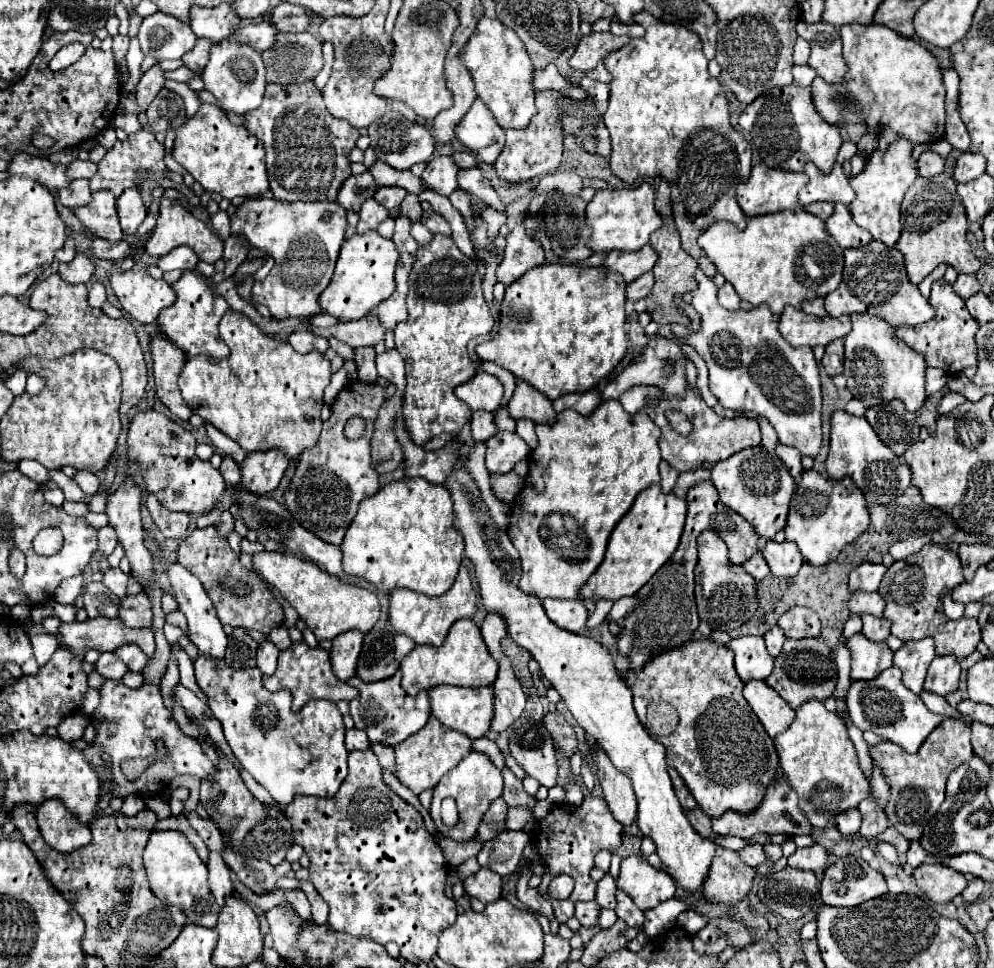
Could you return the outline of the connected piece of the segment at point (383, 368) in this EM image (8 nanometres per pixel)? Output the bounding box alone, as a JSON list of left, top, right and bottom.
[376,349,406,391]

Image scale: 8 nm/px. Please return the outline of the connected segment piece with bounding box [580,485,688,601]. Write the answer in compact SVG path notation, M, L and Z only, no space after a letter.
M652 485L644 489L632 509L622 517L616 529L610 535L608 549L600 567L590 575L588 583L580 587L582 599L608 599L618 601L622 597L632 597L644 587L650 577L672 557L680 543L680 535L686 521L686 501L676 497L674 493L664 493L660 485Z

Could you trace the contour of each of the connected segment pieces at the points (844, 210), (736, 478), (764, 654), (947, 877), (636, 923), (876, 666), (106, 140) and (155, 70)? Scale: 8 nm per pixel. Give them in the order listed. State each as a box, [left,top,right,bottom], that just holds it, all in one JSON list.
[[826,203,872,249],[712,447,794,539],[730,635,774,681],[914,863,968,903],[616,889,644,927],[846,633,892,679],[98,127,116,151],[136,67,164,111]]

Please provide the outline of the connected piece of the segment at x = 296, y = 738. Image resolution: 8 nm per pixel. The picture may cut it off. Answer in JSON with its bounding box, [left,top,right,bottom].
[194,655,348,807]

